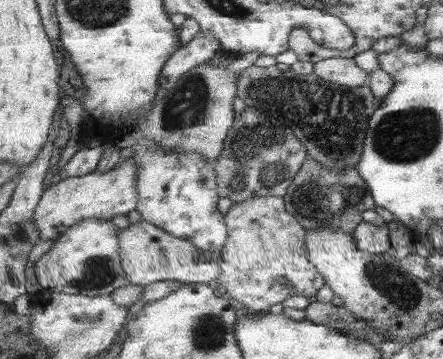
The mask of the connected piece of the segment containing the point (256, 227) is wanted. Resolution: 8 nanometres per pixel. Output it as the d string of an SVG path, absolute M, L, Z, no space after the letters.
M285 196L250 198L242 203L235 202L232 210L225 216L229 238L223 249L220 281L232 297L246 305L250 314L268 313L272 305L282 303L290 295L303 295L307 298L316 296L326 284L324 276L311 262L307 250L307 229L286 210L286 202Z

